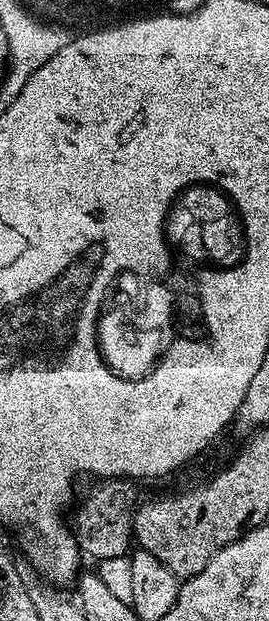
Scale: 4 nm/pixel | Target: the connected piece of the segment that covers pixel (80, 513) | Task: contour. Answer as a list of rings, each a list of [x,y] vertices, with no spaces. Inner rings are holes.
[[[107,479],[95,482],[93,485],[95,487],[91,489],[90,496],[83,501],[82,507],[73,508],[73,511],[75,510],[74,523],[72,519],[74,540],[77,541],[83,556],[91,555],[94,559],[118,559],[127,550],[126,555],[132,547],[132,512],[136,507],[135,484],[124,479]]]

